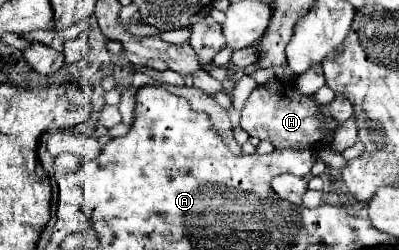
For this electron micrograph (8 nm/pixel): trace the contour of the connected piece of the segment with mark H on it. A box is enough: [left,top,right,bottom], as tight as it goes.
[241,82,323,148]

